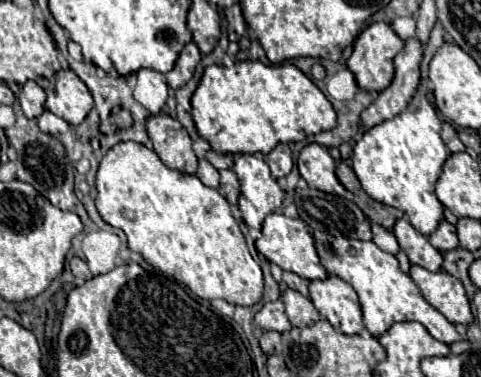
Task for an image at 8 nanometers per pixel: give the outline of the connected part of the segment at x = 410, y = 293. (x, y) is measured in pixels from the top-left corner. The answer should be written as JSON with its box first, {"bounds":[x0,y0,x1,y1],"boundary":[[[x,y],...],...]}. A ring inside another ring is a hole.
{"bounds":[314,230,462,344],"boundary":[[[314,230],[314,240],[316,240],[316,250],[318,256],[328,270],[328,274],[334,274],[342,280],[346,280],[360,296],[362,304],[362,314],[364,314],[364,326],[366,330],[380,338],[384,332],[390,330],[392,324],[404,322],[404,320],[416,320],[426,326],[426,330],[440,342],[452,344],[462,340],[460,334],[456,332],[454,324],[450,324],[436,308],[432,308],[414,280],[404,274],[398,266],[396,256],[380,250],[374,242],[364,242],[364,240],[354,240],[354,238],[336,238],[336,236],[326,236],[326,232]]]}

